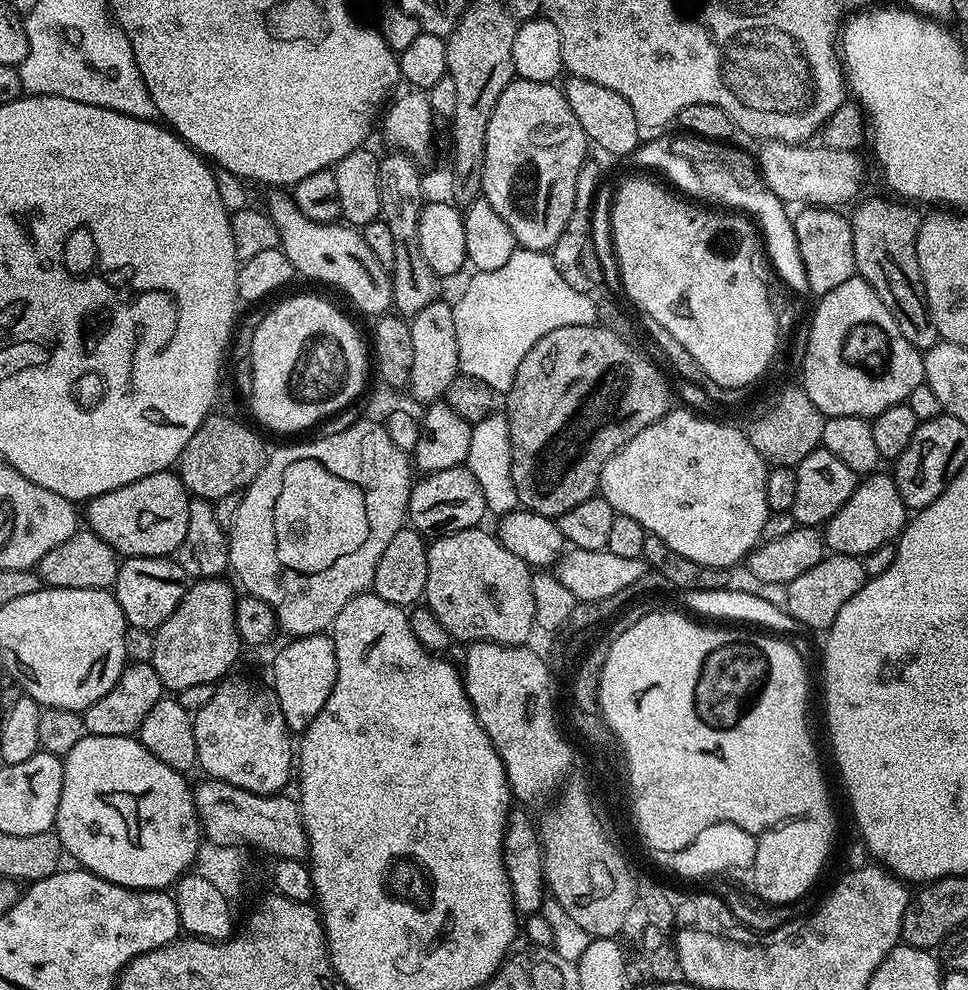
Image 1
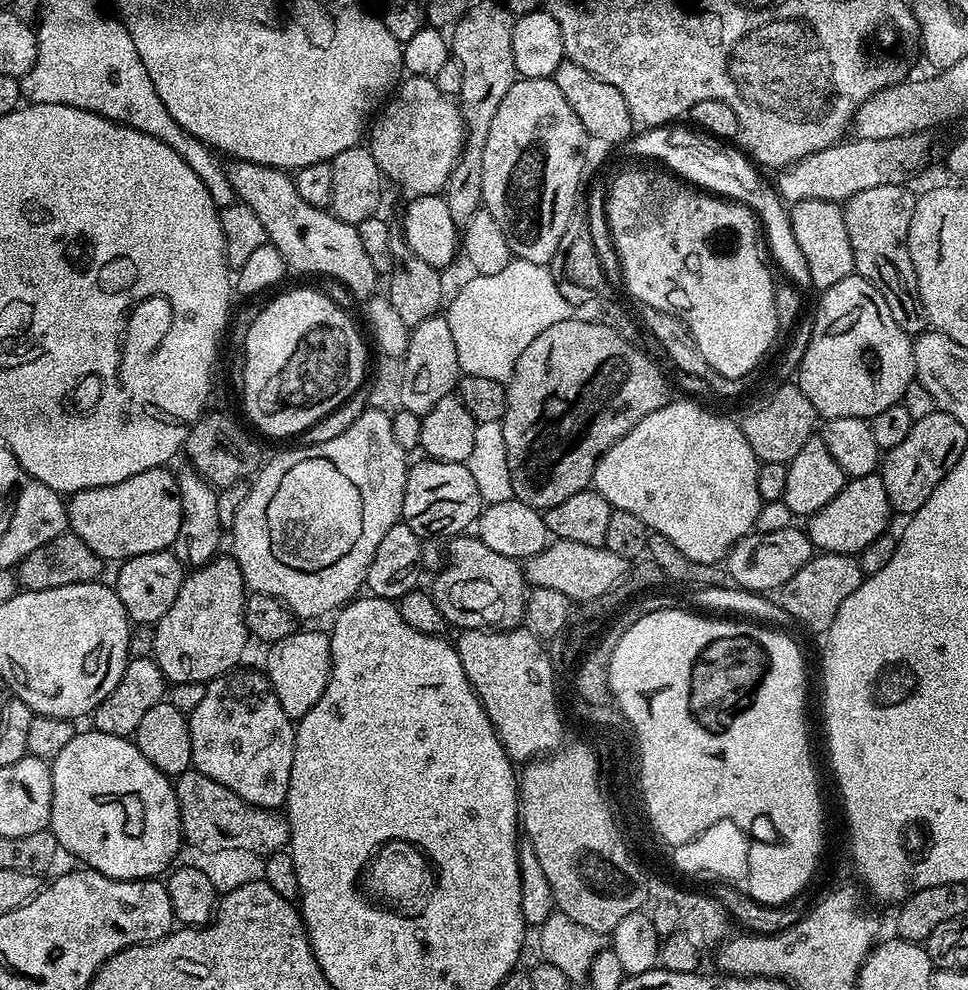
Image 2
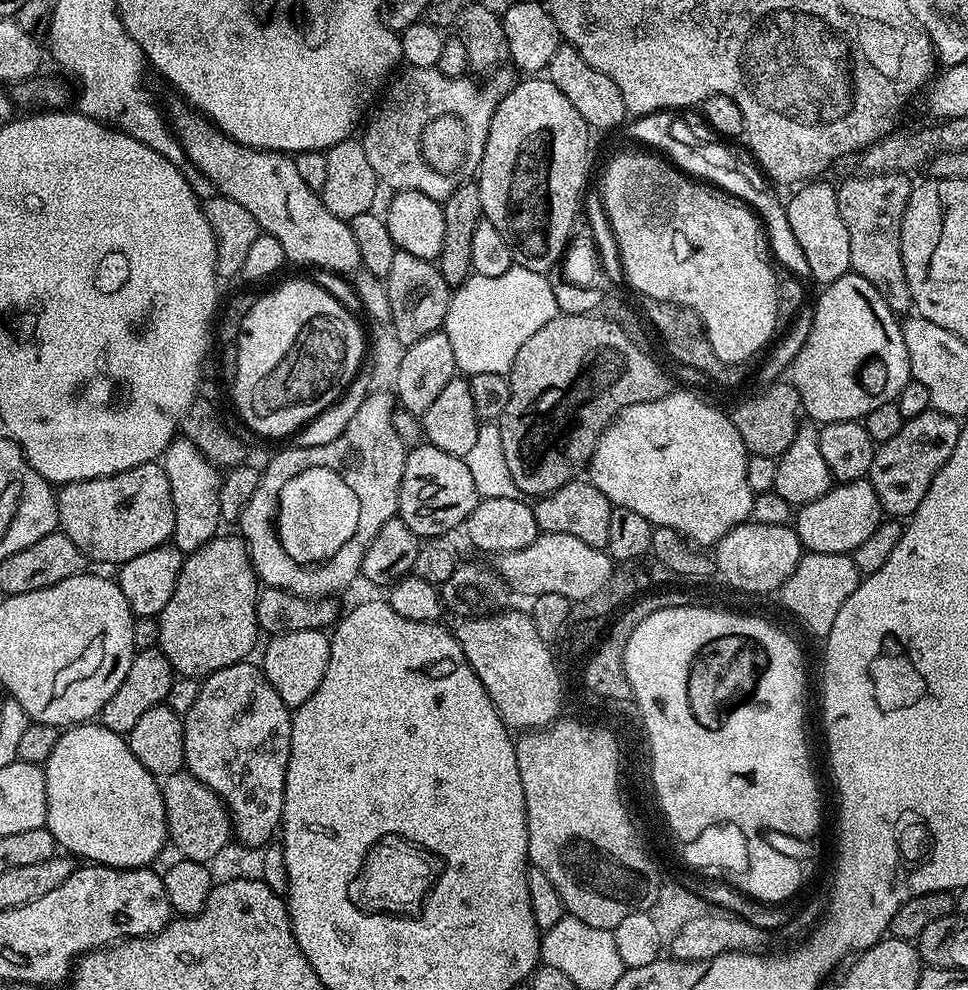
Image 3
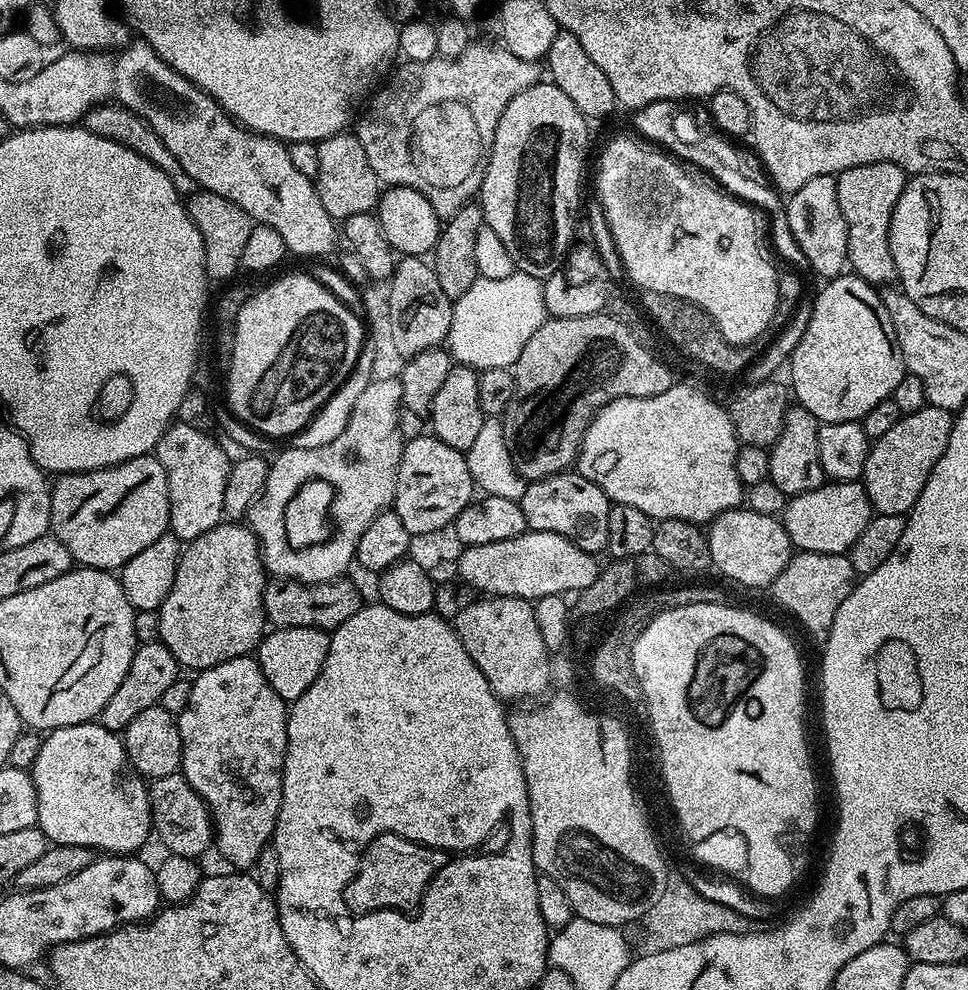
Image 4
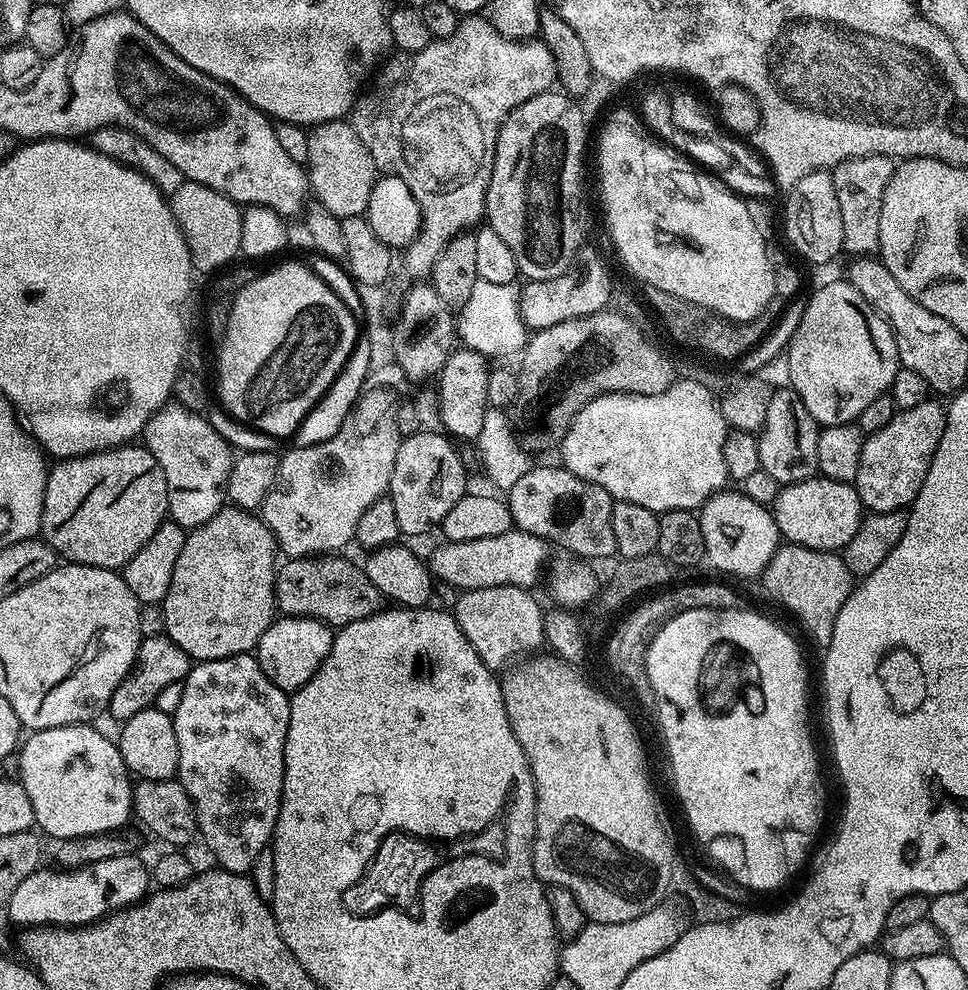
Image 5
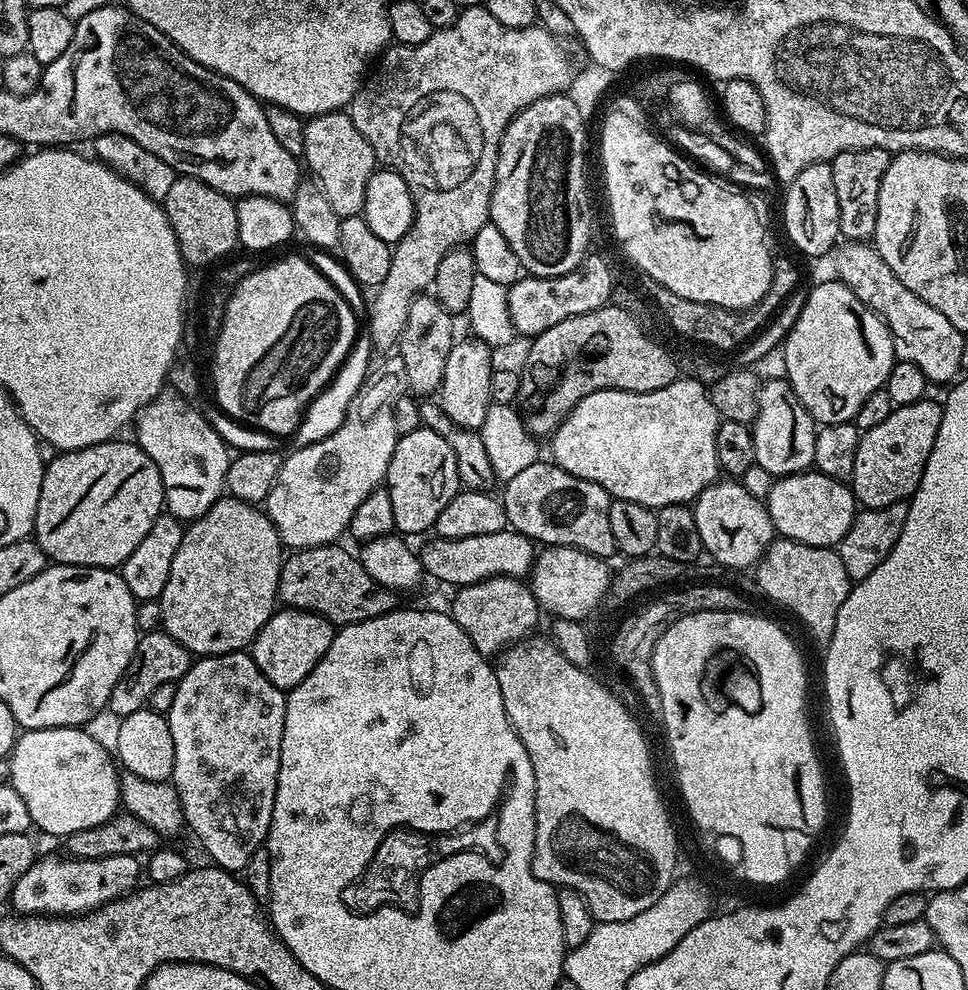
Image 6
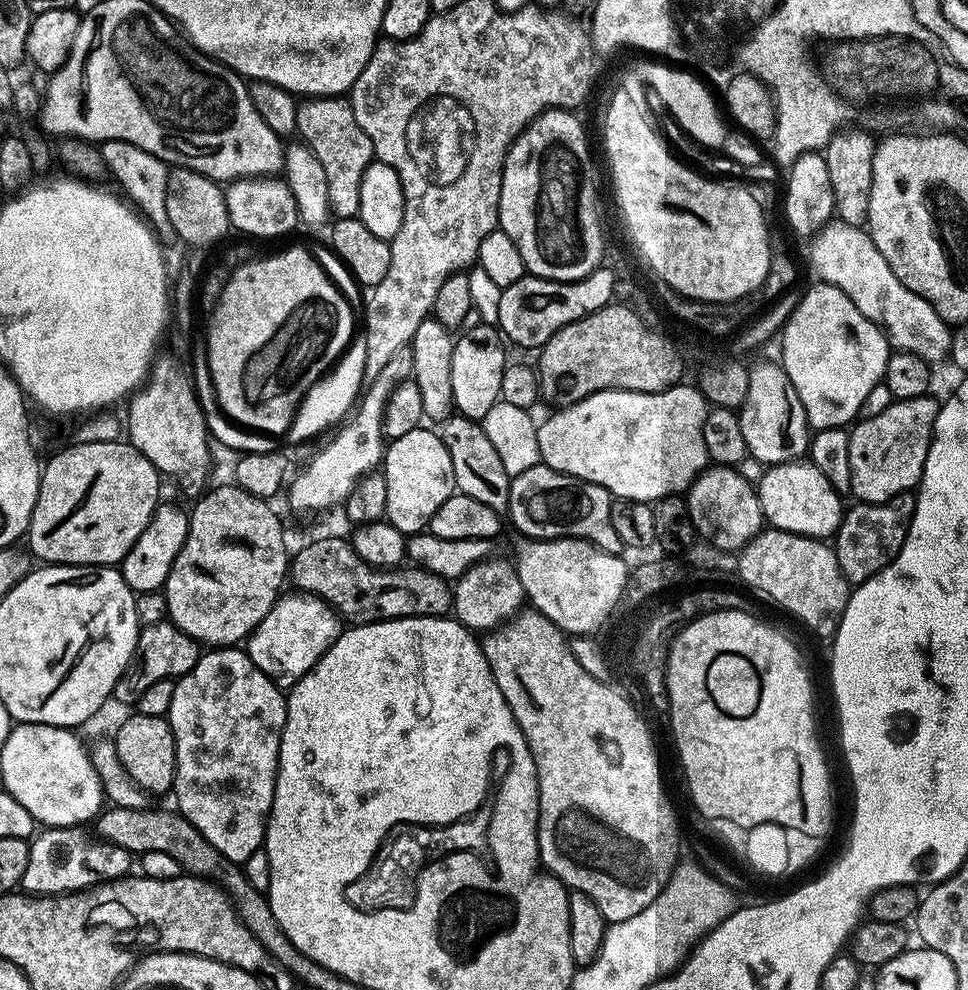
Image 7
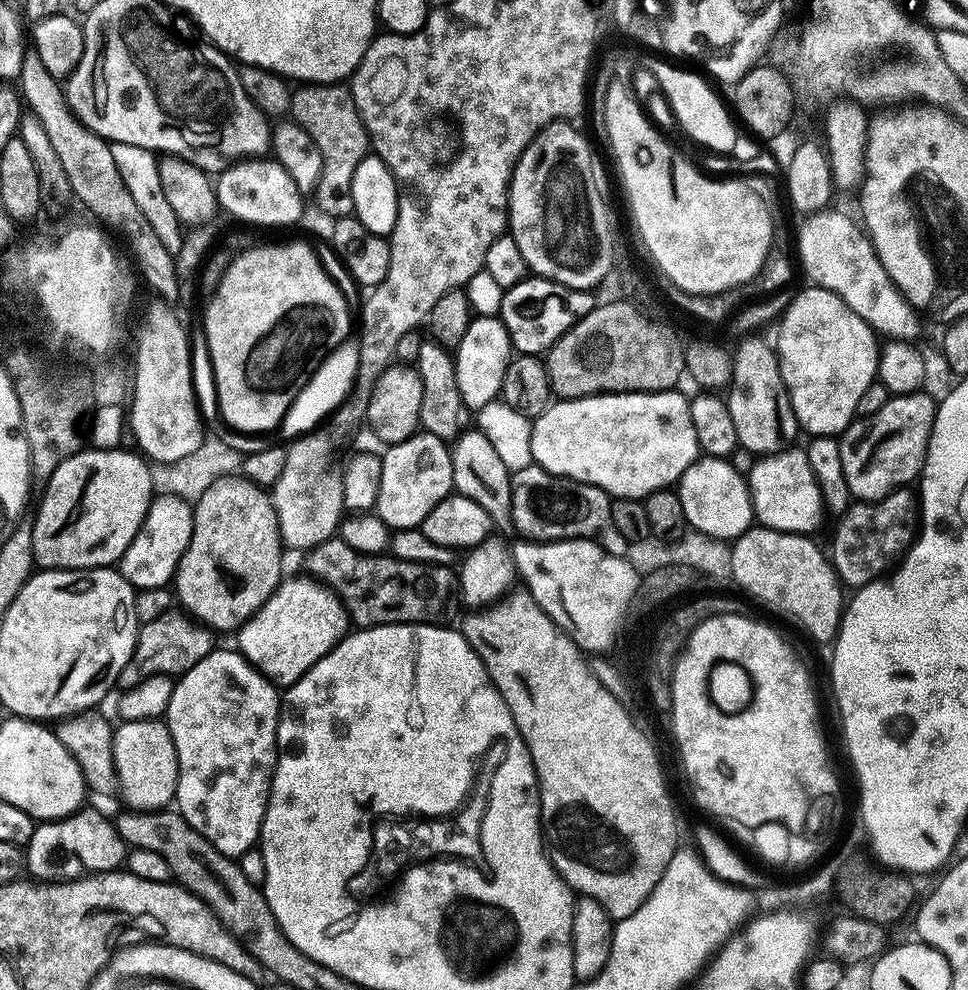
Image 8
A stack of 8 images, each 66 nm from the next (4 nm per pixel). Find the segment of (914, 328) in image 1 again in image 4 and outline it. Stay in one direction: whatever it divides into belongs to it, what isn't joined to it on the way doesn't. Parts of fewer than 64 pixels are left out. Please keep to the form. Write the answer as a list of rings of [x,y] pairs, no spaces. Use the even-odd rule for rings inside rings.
[[[894,162],[854,166],[836,176],[838,206],[842,206],[842,218],[846,218],[848,231],[848,264],[867,284],[881,286],[896,280],[894,258],[890,255],[890,218],[905,183],[904,169]]]

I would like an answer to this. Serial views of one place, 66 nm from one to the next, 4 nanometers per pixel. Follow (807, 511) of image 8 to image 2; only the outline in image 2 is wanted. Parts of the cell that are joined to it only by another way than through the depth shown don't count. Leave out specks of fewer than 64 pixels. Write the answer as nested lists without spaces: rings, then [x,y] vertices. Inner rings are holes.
[[[876,472],[865,476],[851,477],[845,483],[844,488],[822,510],[818,510],[813,516],[807,517],[806,531],[813,549],[820,552],[833,552],[843,556],[856,556],[874,538],[885,535],[889,531],[888,523],[894,517],[894,509],[890,498],[886,498],[886,488],[882,478]]]

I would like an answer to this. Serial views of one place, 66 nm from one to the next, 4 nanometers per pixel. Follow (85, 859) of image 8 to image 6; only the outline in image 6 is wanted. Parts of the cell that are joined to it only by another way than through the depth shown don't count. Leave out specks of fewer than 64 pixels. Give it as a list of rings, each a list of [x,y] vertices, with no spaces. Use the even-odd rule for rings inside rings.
[[[64,854],[41,855],[32,863],[30,870],[18,878],[10,897],[11,907],[16,907],[13,909],[25,916],[79,916],[94,912],[111,900],[127,896],[141,883],[142,864],[136,860],[139,859],[132,854],[97,860],[77,860]]]

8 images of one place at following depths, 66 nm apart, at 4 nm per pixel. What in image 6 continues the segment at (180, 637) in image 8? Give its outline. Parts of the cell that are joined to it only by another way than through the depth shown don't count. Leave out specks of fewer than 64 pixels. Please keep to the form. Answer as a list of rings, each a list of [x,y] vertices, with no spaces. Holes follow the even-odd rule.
[[[163,630],[145,632],[137,639],[136,649],[118,682],[114,682],[114,690],[110,690],[107,711],[113,712],[116,718],[123,718],[134,714],[142,707],[145,707],[154,694],[154,690],[163,684],[176,684],[187,674],[192,667],[194,657],[182,645]]]

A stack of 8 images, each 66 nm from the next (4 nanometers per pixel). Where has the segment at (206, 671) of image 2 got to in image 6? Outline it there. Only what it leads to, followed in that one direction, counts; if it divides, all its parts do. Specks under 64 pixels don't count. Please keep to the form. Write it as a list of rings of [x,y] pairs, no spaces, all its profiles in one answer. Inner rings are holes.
[[[227,494],[185,527],[182,546],[170,562],[170,574],[159,602],[162,606],[163,631],[169,632],[193,657],[221,656],[227,652],[247,649],[256,635],[266,626],[278,608],[282,545],[278,530],[267,511],[257,505],[236,500]]]

